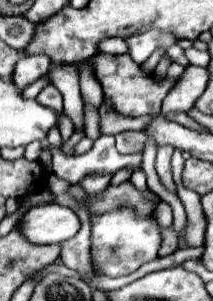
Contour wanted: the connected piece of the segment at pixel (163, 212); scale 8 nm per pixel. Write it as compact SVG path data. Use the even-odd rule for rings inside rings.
M160 202L154 210L154 218L162 224L162 226L170 226L172 224L172 208L166 202Z

